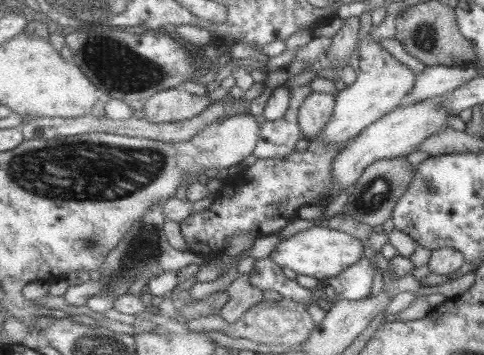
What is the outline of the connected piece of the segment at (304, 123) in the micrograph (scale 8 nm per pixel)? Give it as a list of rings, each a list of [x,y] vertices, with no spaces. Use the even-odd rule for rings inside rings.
[[[310,93],[298,106],[297,124],[306,140],[316,137],[326,125],[333,112],[334,96],[324,93]]]

